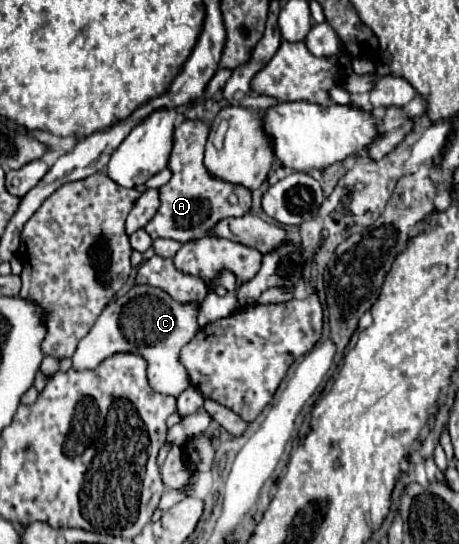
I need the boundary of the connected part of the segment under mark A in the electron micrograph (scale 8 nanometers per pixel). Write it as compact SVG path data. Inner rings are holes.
M186 120L174 132L174 148L170 154L170 170L172 178L168 184L160 188L160 208L156 216L144 230L150 234L152 240L156 238L170 238L176 242L192 242L200 240L214 230L214 226L232 216L244 216L250 212L252 192L248 188L238 188L236 184L226 184L216 176L210 176L204 166L204 144L208 138L208 124L202 120ZM236 194L238 204L232 206L226 196Z

